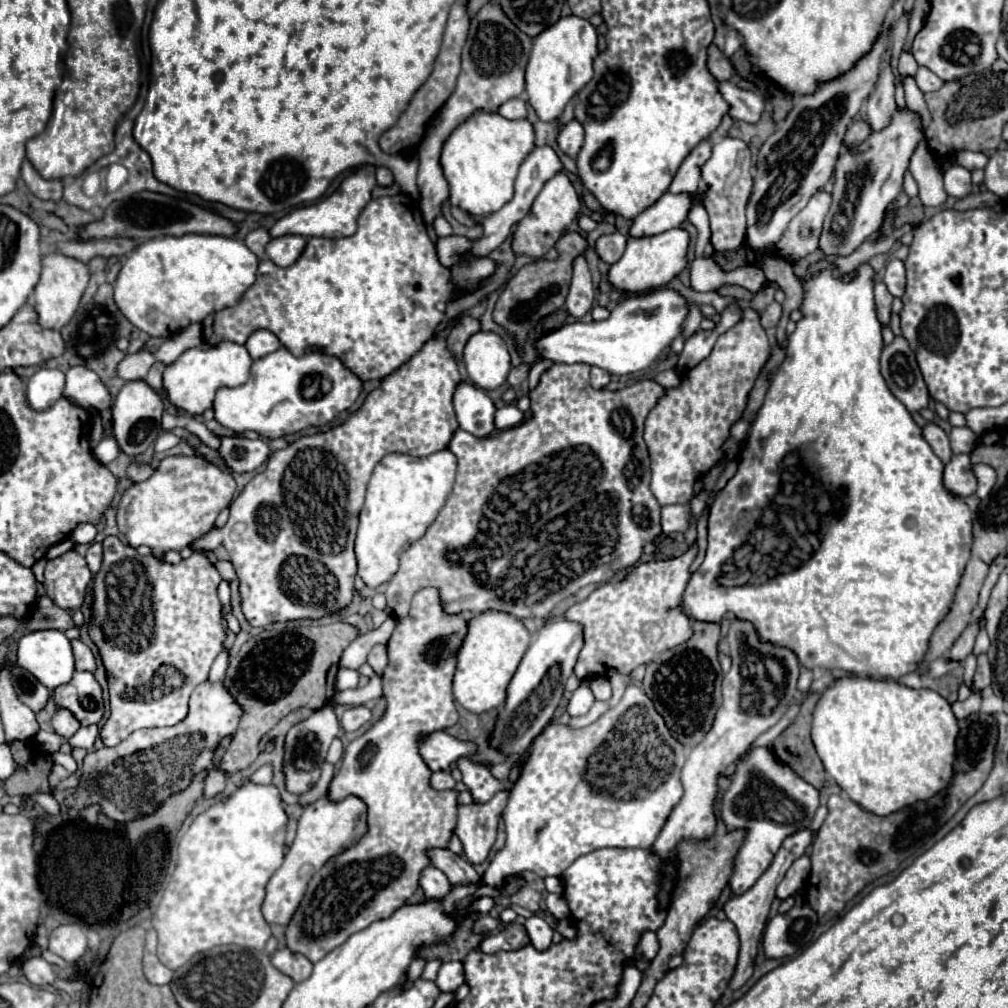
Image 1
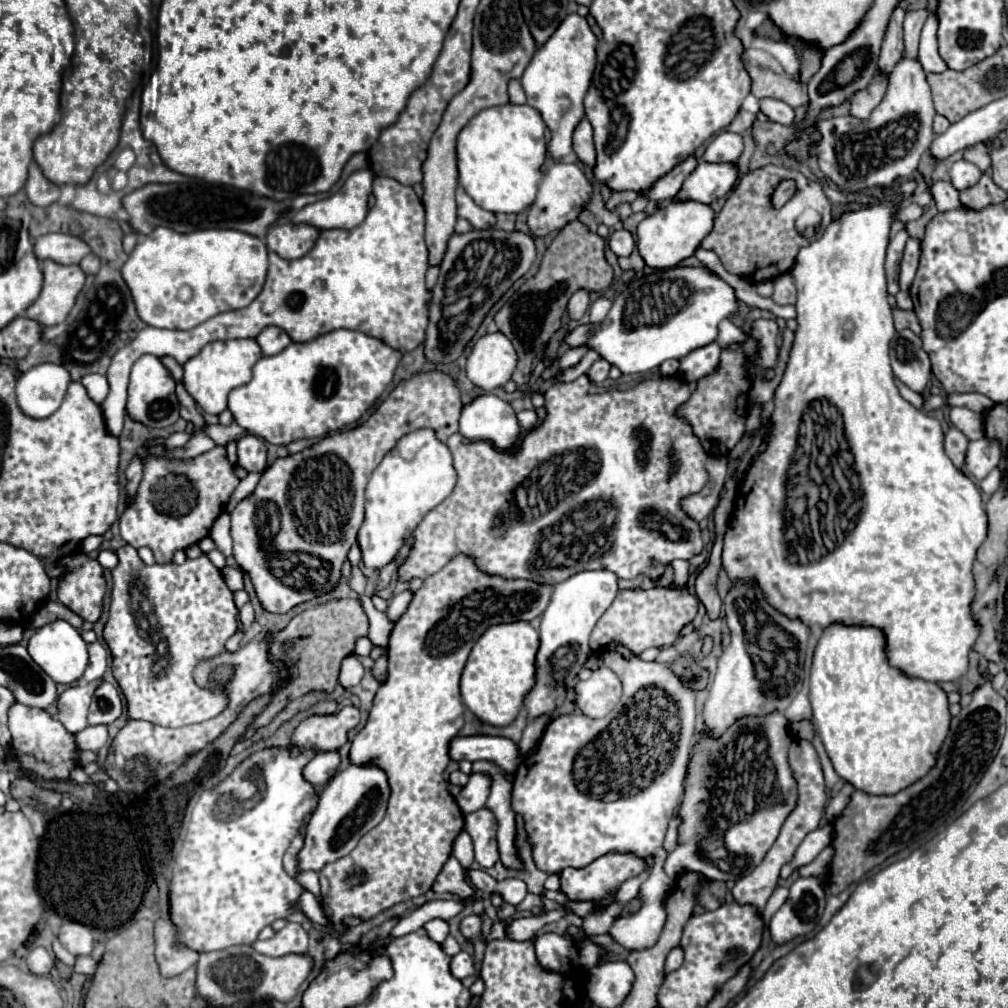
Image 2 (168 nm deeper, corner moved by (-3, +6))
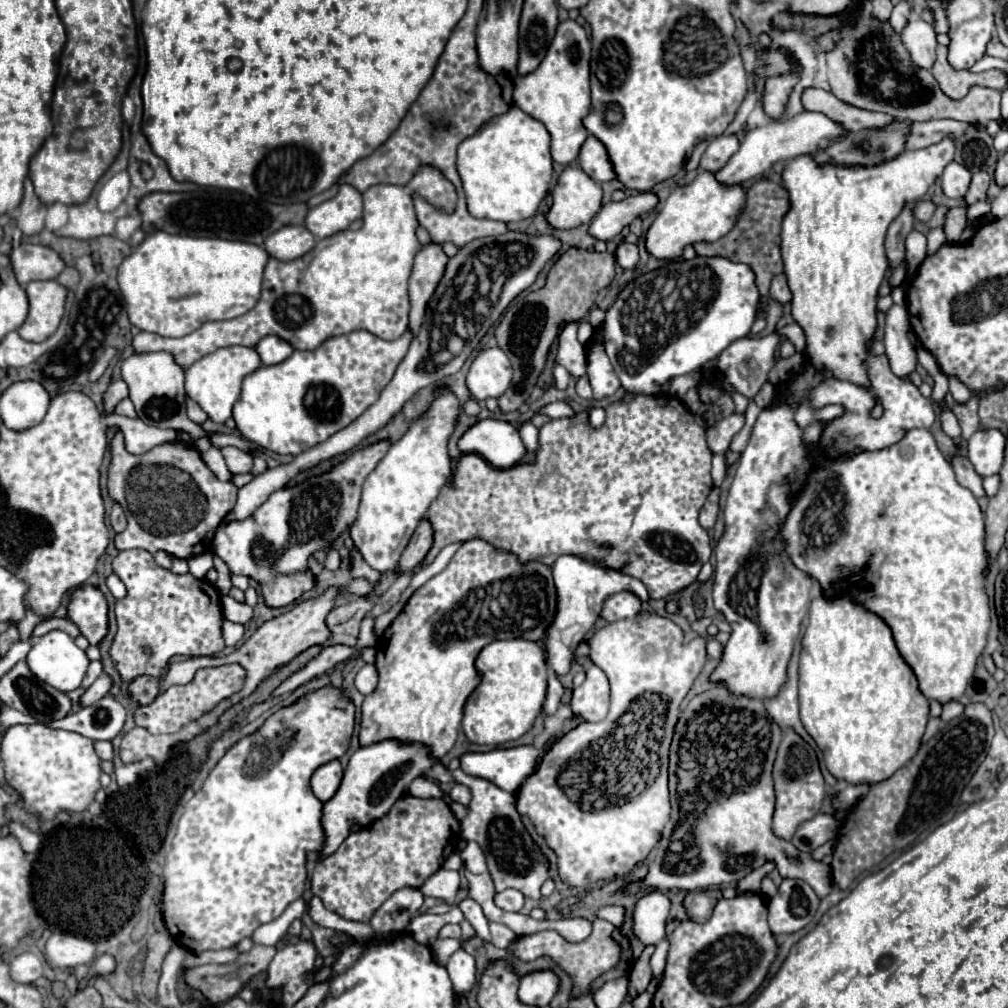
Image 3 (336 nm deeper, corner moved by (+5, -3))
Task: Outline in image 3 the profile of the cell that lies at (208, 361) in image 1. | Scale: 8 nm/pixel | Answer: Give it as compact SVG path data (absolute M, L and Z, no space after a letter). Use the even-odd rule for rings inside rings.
M233 345L233 347L217 349L215 353L209 353L203 359L195 361L185 371L187 397L197 401L201 405L201 409L209 415L211 421L225 423L231 417L231 413L233 413L235 401L239 399L243 377L247 377L249 373L257 371L259 367L261 367L261 359L259 359L259 355L257 355L257 351L253 347Z

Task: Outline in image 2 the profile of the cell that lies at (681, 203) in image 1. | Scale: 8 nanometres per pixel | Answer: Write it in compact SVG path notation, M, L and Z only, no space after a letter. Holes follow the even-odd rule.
M699 162L695 172L683 182L681 190L671 198L671 202L703 202L711 204L725 196L737 178L737 166L733 164L709 164Z

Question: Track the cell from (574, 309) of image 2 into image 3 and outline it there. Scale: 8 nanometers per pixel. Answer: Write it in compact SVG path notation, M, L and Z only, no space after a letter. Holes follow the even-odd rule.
M567 323L559 335L557 363L563 365L573 377L583 377L587 371L585 347L577 341L577 323Z

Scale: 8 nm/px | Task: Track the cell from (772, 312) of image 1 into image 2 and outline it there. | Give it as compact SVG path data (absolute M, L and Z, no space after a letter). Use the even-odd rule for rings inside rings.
M783 274L779 278L775 278L775 292L773 292L773 302L785 306L785 304L795 304L797 300L797 290L795 290L795 282L789 274Z

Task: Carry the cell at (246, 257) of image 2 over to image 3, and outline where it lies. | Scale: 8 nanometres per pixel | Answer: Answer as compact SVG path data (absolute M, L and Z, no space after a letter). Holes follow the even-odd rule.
M155 231L147 235L143 243L119 265L117 281L127 303L129 321L137 329L157 333L163 337L183 337L199 329L207 321L233 319L251 311L261 295L263 269L267 261L269 261L267 251L253 243L239 243L215 237L171 235L165 231Z

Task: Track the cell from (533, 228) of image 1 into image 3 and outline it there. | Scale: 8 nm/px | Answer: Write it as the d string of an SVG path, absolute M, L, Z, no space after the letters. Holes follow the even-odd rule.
M565 167L553 189L553 207L547 221L555 229L585 225L603 205L603 189L581 167Z

